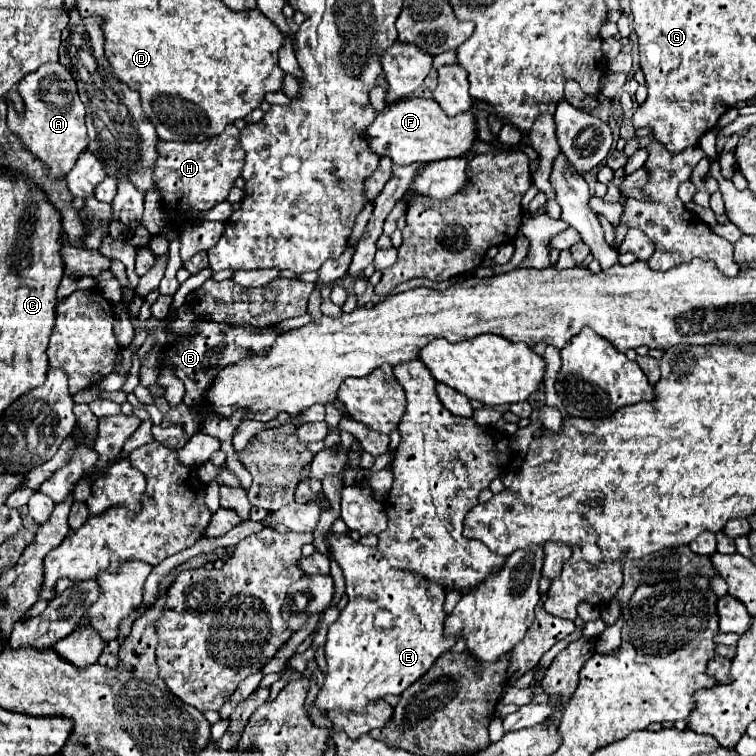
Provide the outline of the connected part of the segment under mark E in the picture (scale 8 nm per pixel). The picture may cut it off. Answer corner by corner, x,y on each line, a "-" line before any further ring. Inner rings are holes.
324,534
324,544
328,548
328,554
340,564
344,578
346,578
346,594
348,604
340,612
340,618
330,624
328,636
326,636
326,662
328,670
324,674
324,682
318,690
318,696
314,700
314,706
326,714
334,708
344,712
364,712
364,708
370,702
382,700
388,694
400,696
408,686
412,686
418,678
426,674
426,670
436,662
436,658
444,652
448,652
458,638
444,636
444,596
440,584
434,584
430,580
424,580
422,576
394,570
384,556
376,548
364,546
360,542
354,542
348,534
-
388,610
392,614
392,626
376,626
376,612

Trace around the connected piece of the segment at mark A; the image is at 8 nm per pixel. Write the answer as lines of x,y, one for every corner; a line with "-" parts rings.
58,62
40,66
34,74
20,82
20,96
24,100
24,116
8,112
8,128
22,140
24,148
32,152
48,170
52,180
62,180
74,168
78,156
88,148
88,134
84,124
84,104
78,98
72,74

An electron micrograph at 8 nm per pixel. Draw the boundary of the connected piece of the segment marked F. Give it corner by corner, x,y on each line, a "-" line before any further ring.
406,98
386,104
386,108
376,114
376,120
364,130
362,136
368,140
372,152
378,156
388,156
394,164
404,166
412,162
436,162
444,158
466,156
472,140
476,138
476,124
470,112
448,118
436,100

